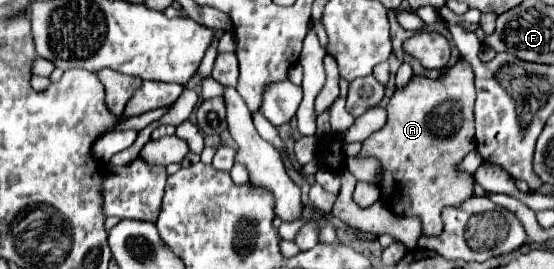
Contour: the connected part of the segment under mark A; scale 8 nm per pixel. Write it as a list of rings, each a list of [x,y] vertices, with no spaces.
[[[459,61],[455,67],[441,73],[441,79],[413,75],[405,87],[397,87],[387,103],[387,123],[381,131],[363,141],[357,157],[375,157],[381,163],[381,201],[397,217],[419,217],[421,235],[439,235],[443,221],[443,207],[457,207],[473,197],[475,175],[461,171],[459,163],[467,153],[475,149],[473,139],[473,103],[475,83],[473,67],[467,61]]]

